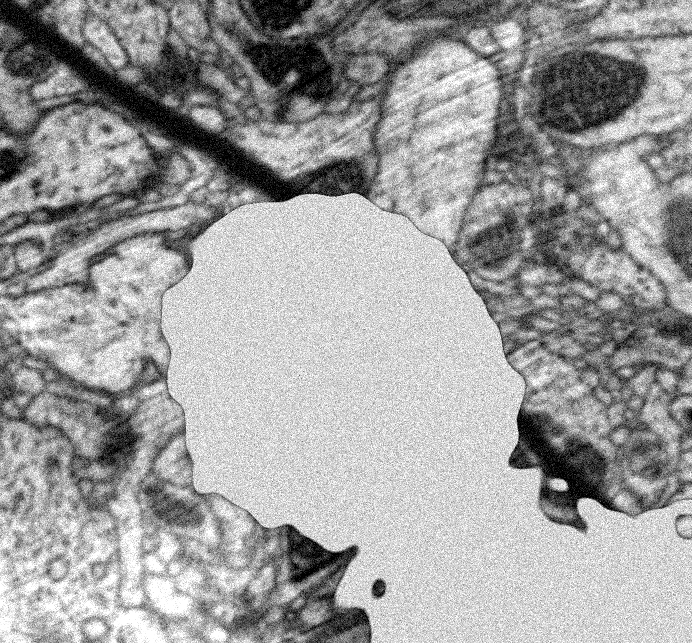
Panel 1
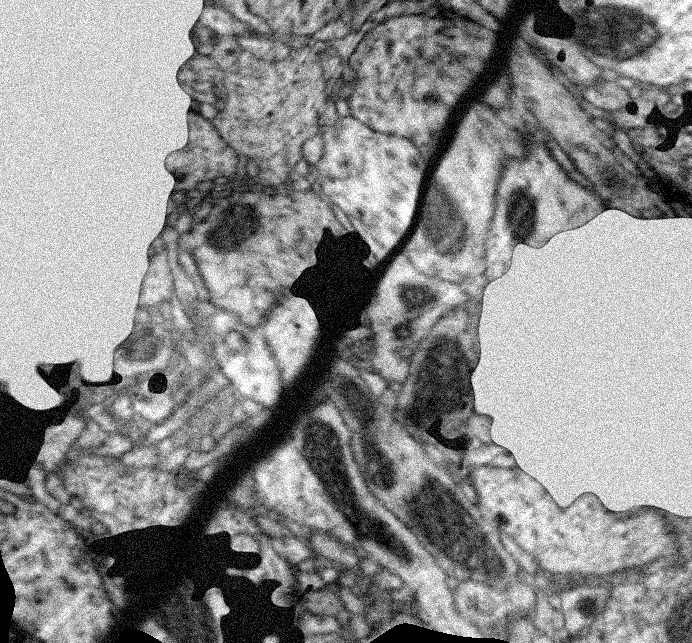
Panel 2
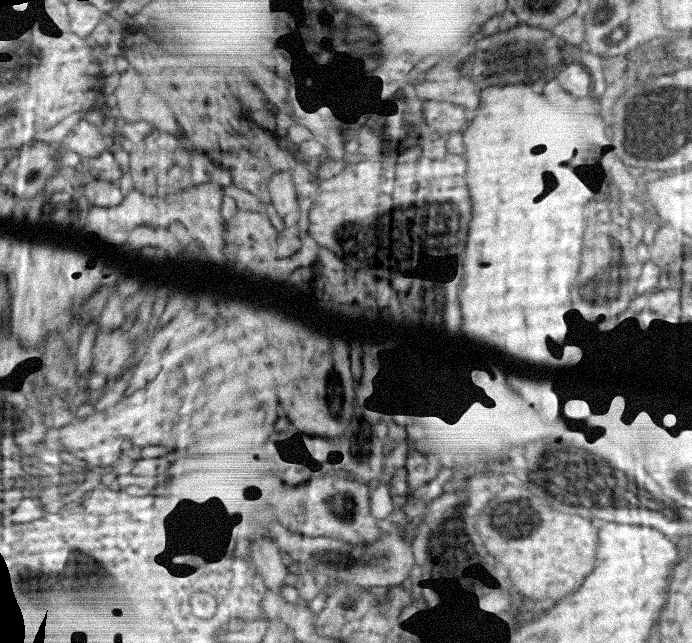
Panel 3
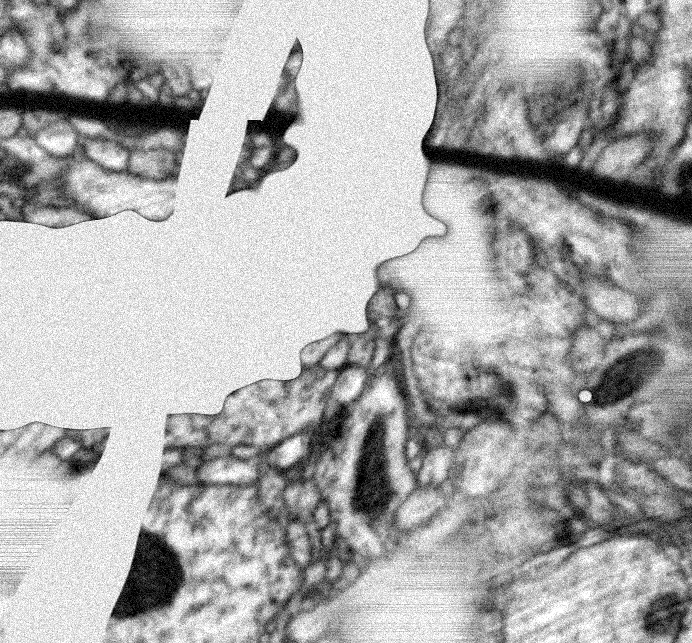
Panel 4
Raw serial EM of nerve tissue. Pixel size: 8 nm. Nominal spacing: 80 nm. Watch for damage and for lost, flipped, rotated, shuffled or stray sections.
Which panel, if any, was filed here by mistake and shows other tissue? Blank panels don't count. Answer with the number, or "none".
4

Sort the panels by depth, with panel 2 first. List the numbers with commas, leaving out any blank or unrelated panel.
2, 1, 3

